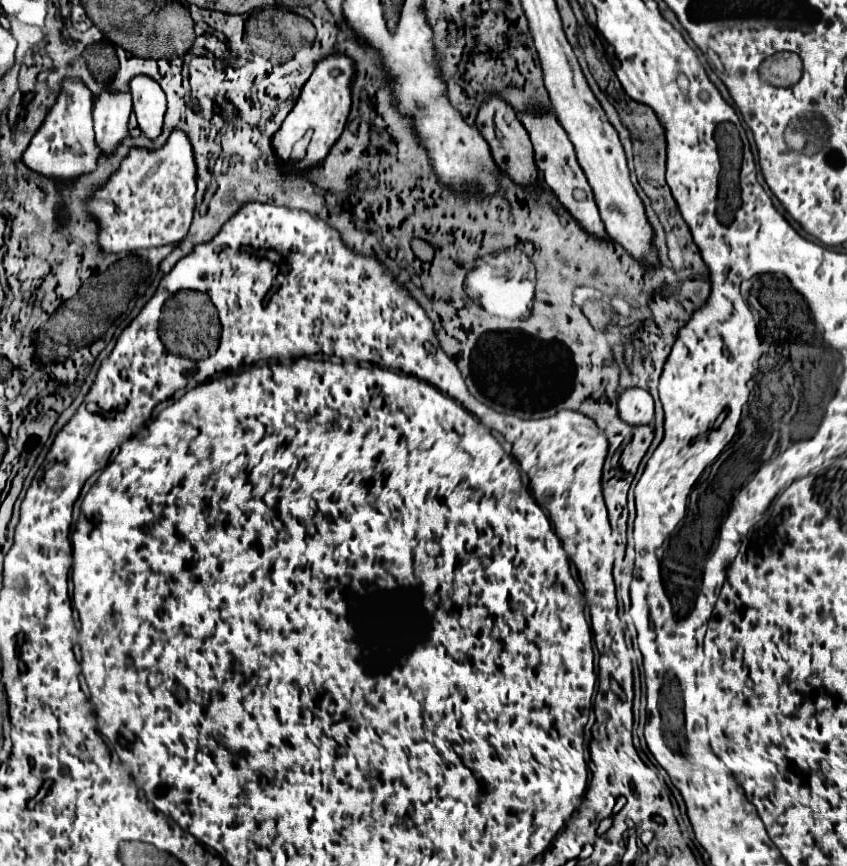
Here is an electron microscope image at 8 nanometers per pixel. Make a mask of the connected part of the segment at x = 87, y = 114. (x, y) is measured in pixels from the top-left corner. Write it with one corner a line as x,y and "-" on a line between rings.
78,76
64,78
54,106
50,108
44,124
34,134
28,150
24,152
24,164
48,178
72,180
84,172
94,170
96,156
98,150
92,128
92,94

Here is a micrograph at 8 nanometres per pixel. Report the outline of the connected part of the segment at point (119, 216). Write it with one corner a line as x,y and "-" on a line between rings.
176,128
170,132
166,144
158,150
146,150
146,148
130,148
128,156
120,162
118,170
108,178
108,182
104,186
98,188
98,196
94,196
94,220
98,220
98,248
102,252
134,252
134,250
140,250
140,248
156,248
156,246
166,246
166,244
176,244
180,242
186,234
188,234
188,228
190,228
190,222
192,222
192,214
194,214
194,196
196,196
196,180
198,180
198,168
196,168
196,158
194,158
194,148
190,144
190,138
184,130

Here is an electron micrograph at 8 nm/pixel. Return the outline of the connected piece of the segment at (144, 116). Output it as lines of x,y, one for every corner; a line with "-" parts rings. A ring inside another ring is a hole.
140,74
130,80
130,94
142,134
156,138
162,132
162,118
166,112
166,96
162,88
150,76

